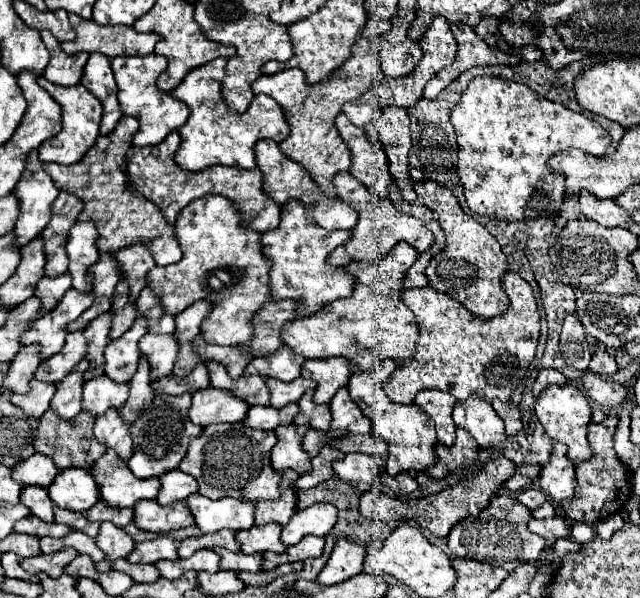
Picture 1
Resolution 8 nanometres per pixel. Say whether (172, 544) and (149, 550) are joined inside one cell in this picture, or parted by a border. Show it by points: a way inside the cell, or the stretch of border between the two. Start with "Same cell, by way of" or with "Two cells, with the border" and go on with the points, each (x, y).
Same cell, by way of (160, 542)

